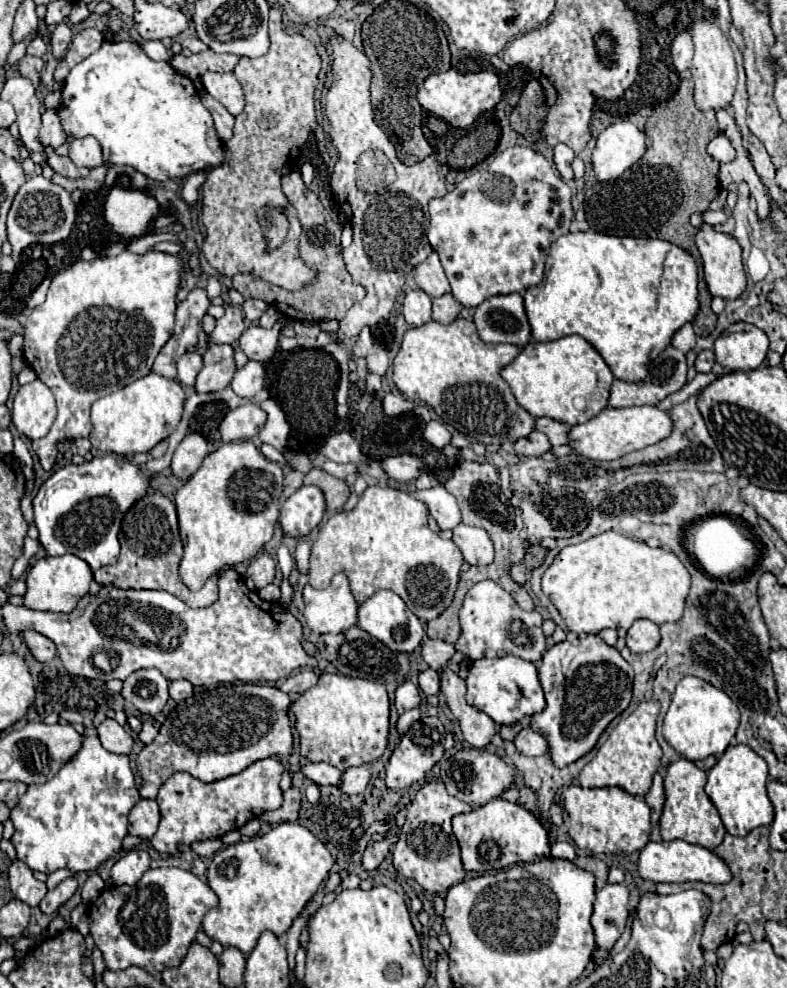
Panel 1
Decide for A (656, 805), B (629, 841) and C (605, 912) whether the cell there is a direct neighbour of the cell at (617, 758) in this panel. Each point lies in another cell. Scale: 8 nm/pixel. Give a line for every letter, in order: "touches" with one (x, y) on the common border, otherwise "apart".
A: touches (651, 784)
B: touches (609, 786)
C: apart

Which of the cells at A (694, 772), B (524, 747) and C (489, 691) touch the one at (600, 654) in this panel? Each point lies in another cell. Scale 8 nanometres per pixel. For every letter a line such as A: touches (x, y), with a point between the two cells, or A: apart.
A: apart
B: touches (541, 735)
C: touches (543, 693)

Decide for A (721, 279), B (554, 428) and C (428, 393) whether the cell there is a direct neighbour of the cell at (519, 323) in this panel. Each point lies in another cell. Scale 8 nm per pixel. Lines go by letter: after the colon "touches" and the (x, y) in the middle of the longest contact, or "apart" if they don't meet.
A: apart
B: apart
C: touches (491, 343)

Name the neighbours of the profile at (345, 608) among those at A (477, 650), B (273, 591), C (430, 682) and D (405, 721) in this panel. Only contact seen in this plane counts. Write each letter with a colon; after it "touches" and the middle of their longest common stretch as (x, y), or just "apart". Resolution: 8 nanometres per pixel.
A: apart
B: apart
C: apart
D: apart

